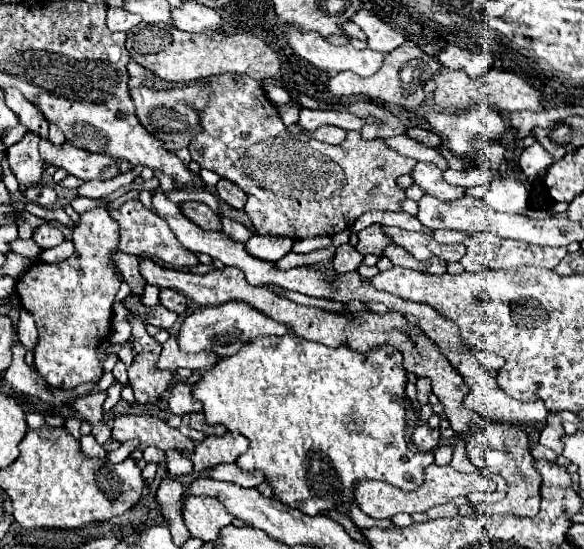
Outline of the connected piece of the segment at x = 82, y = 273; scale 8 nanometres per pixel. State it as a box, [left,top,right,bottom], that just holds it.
[16,207,118,391]

